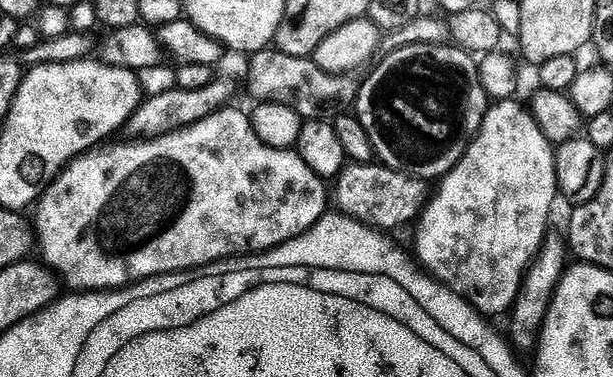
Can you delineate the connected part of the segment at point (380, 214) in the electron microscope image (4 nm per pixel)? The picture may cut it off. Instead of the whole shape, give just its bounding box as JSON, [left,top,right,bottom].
[331,163,427,231]

